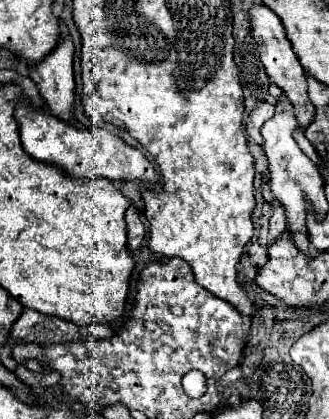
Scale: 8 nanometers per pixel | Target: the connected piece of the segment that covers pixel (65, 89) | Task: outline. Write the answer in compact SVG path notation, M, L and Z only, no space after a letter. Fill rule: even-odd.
M60 33L58 45L38 63L28 65L28 75L30 79L38 85L42 99L46 101L48 109L54 115L60 115L64 121L72 121L72 105L74 105L74 43L70 33Z

